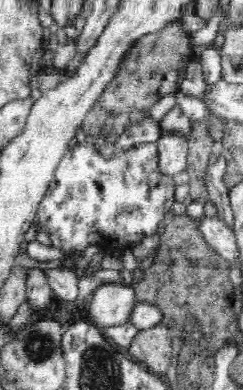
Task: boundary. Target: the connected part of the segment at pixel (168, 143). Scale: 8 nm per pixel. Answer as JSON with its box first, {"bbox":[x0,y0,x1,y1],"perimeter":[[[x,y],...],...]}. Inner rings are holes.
{"bbox":[157,132,188,176],"perimeter":[[[164,132],[157,142],[161,172],[173,176],[185,171],[185,163],[188,162],[188,141],[183,132]]]}

